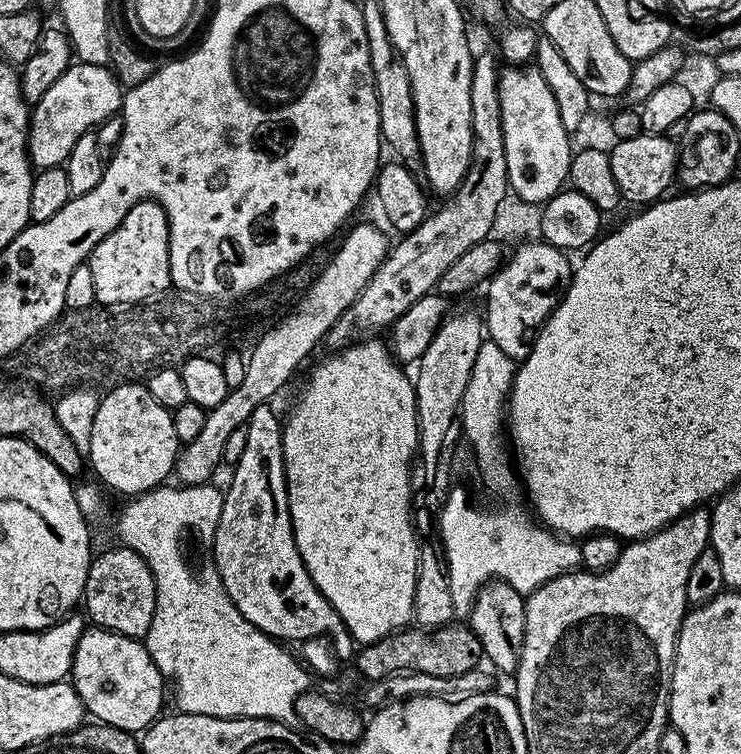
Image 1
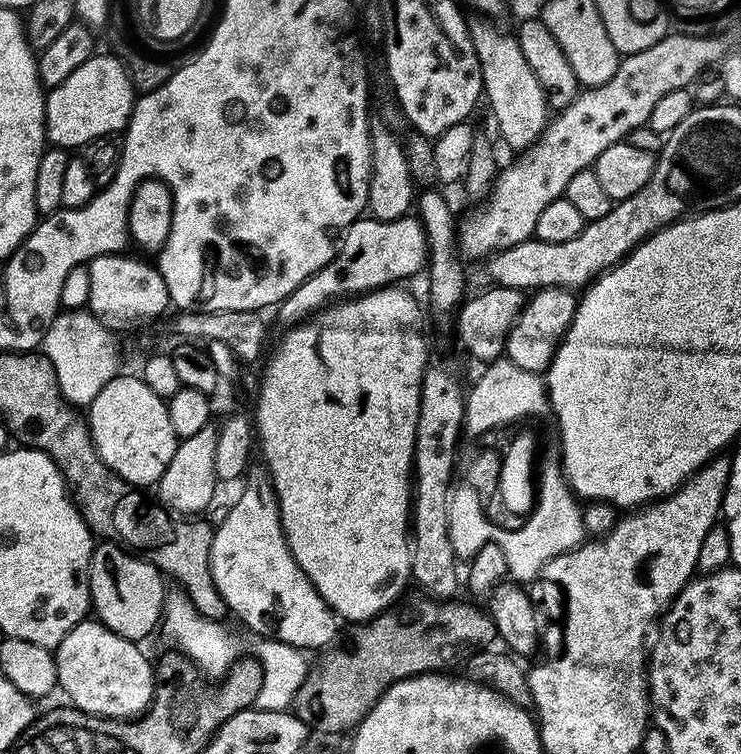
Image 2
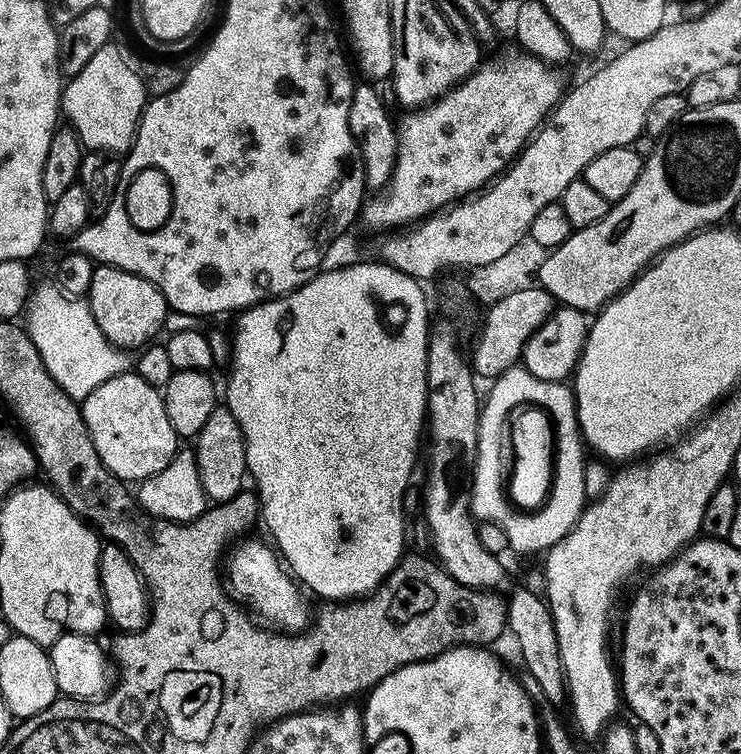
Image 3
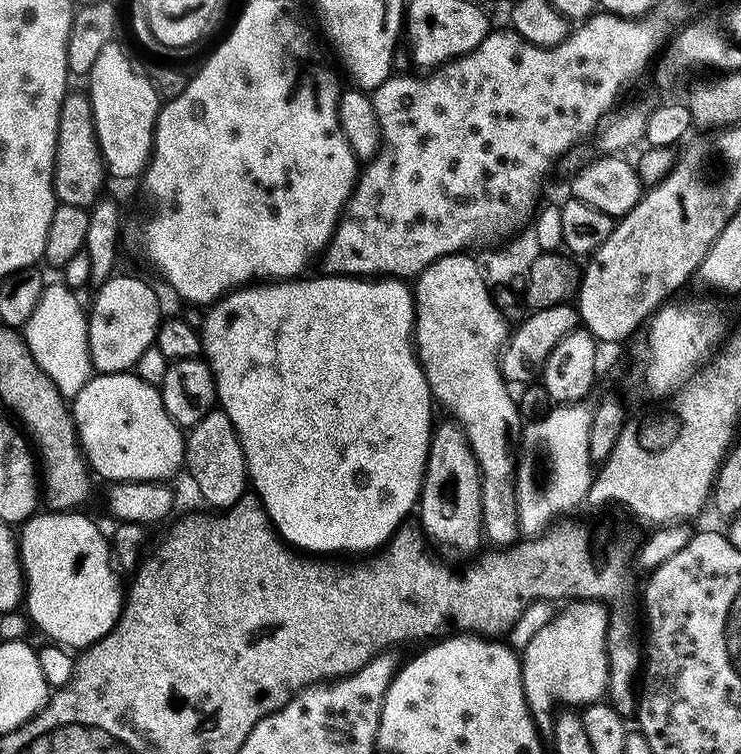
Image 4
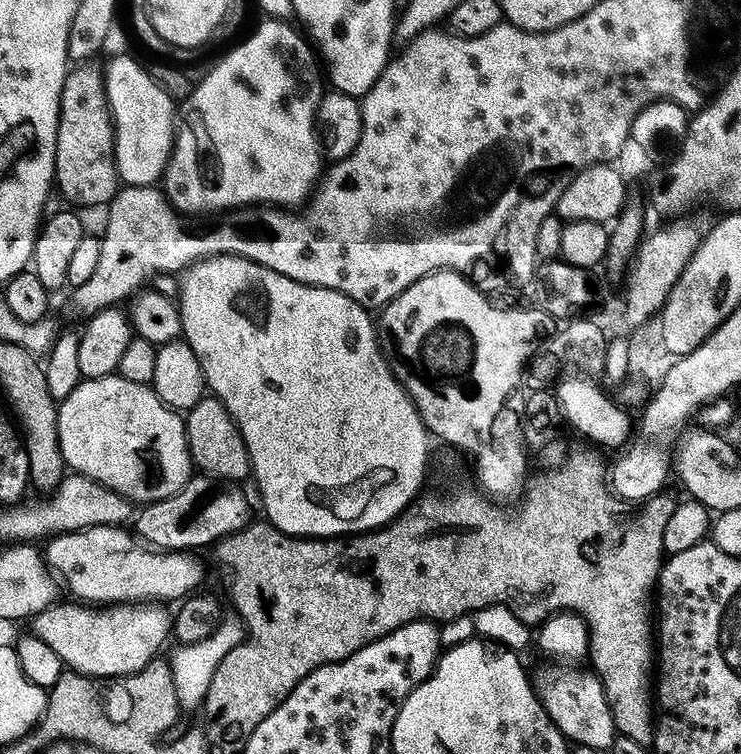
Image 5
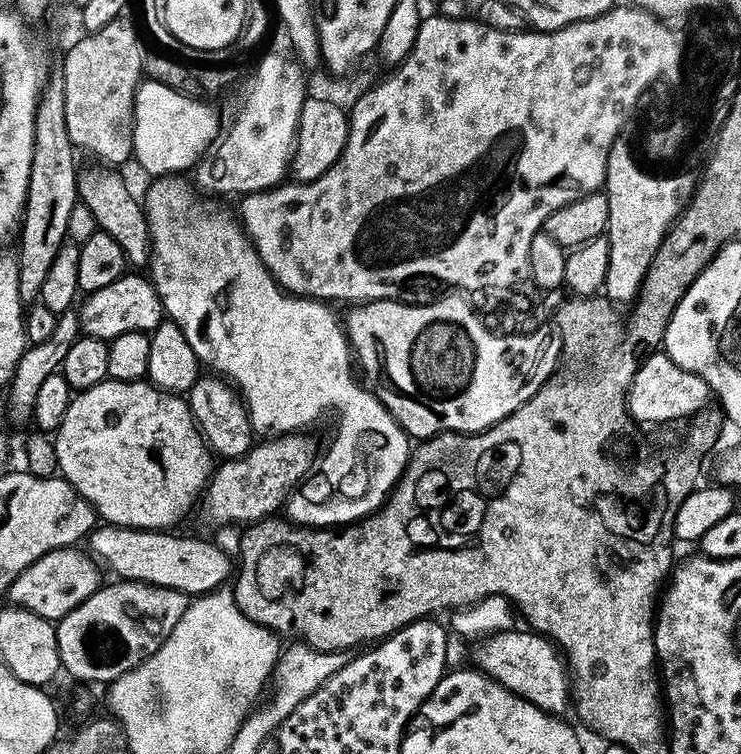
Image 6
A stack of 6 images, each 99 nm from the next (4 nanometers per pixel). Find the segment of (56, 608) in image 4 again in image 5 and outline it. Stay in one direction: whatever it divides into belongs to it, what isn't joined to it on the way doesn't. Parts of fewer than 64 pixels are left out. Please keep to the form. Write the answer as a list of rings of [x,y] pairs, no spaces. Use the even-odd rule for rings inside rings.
[[[96,526],[80,532],[63,532],[47,541],[46,563],[61,581],[68,583],[77,601],[89,606],[113,606],[129,602],[148,602],[155,598],[160,602],[185,599],[204,580],[204,568],[198,555],[191,551],[161,551],[145,546],[124,526]]]

